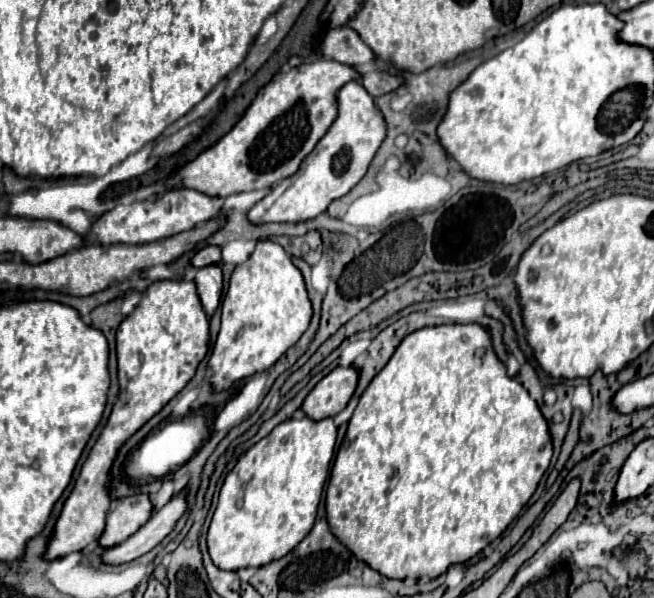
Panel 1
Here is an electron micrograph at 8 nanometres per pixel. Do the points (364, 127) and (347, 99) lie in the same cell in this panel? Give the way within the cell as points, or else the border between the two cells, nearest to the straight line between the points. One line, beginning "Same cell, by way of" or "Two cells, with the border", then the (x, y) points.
Same cell, by way of (360, 127)

